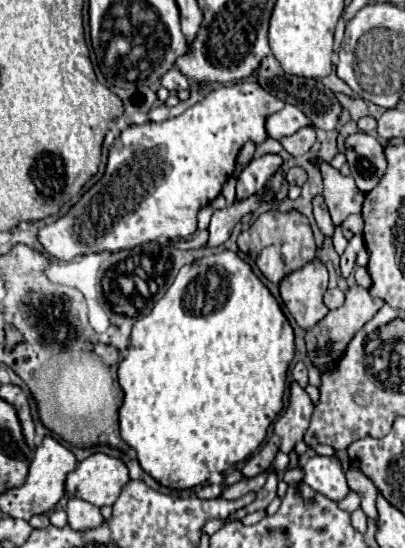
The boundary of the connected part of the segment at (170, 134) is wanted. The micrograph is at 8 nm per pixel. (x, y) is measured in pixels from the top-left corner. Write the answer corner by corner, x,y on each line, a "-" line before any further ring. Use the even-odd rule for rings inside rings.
236,82
228,86
218,86
216,90
208,92
204,100
190,106
176,118
128,126
126,130
122,130
120,138
112,144
108,152
108,166
102,180
98,180
80,198
80,202
70,208
64,218
44,226
38,232
38,240
54,258
66,262
78,254
90,254
100,250
118,252
134,248
160,236
188,238
198,228
198,210
208,206
220,194
226,180
232,176
240,148
246,142
254,142
256,146
266,142
266,116
272,116
282,108
284,102
262,90
256,82

